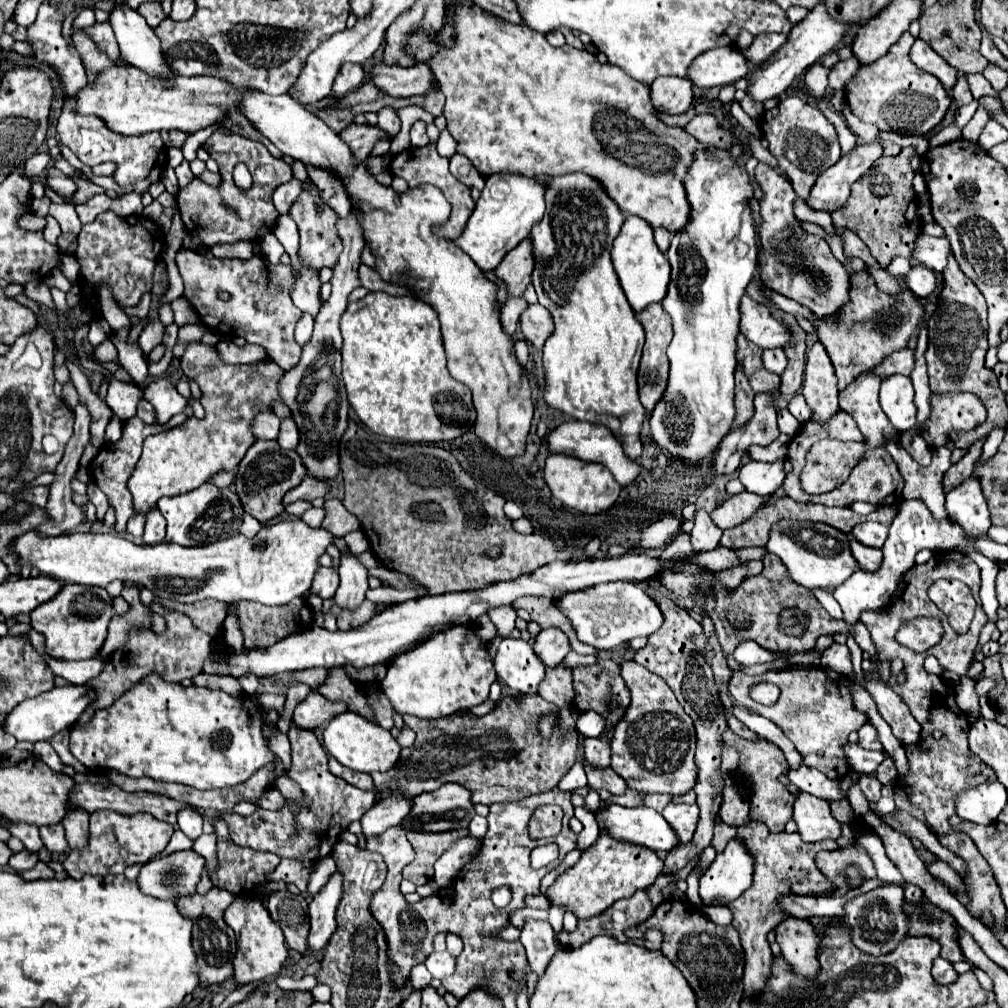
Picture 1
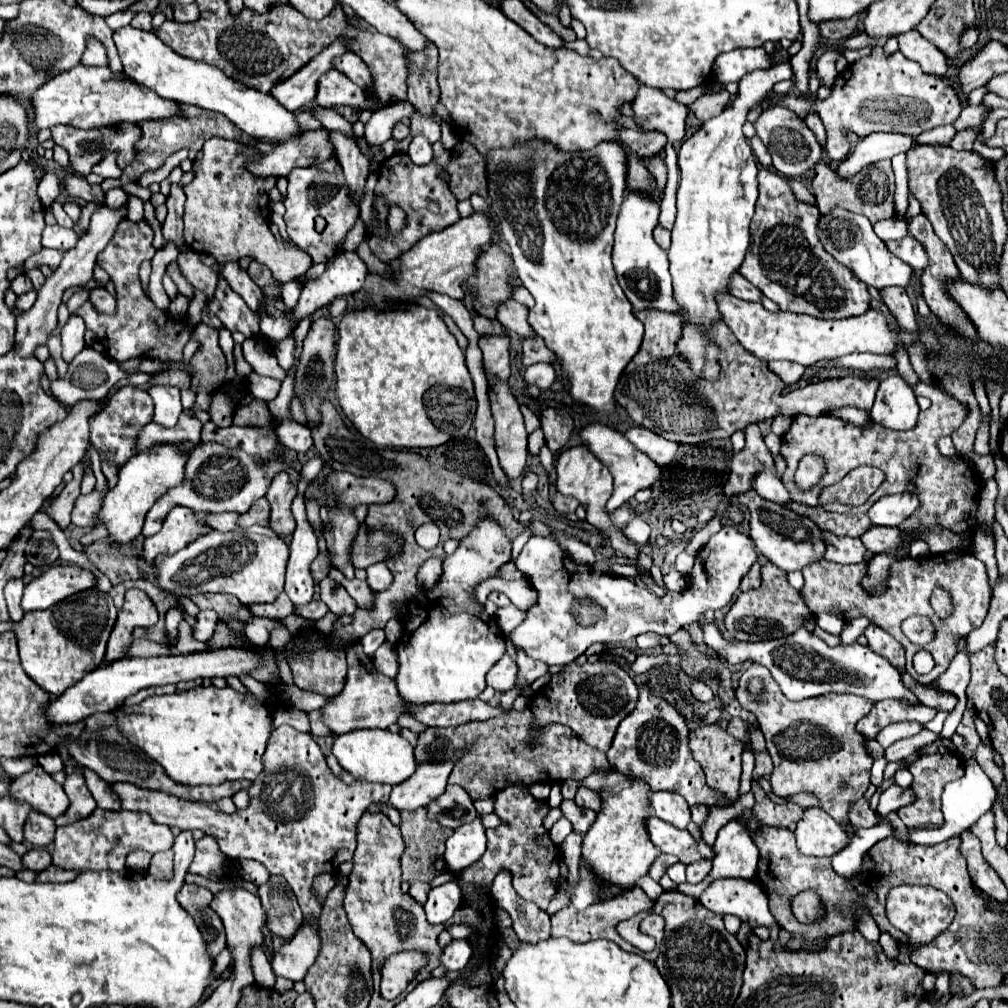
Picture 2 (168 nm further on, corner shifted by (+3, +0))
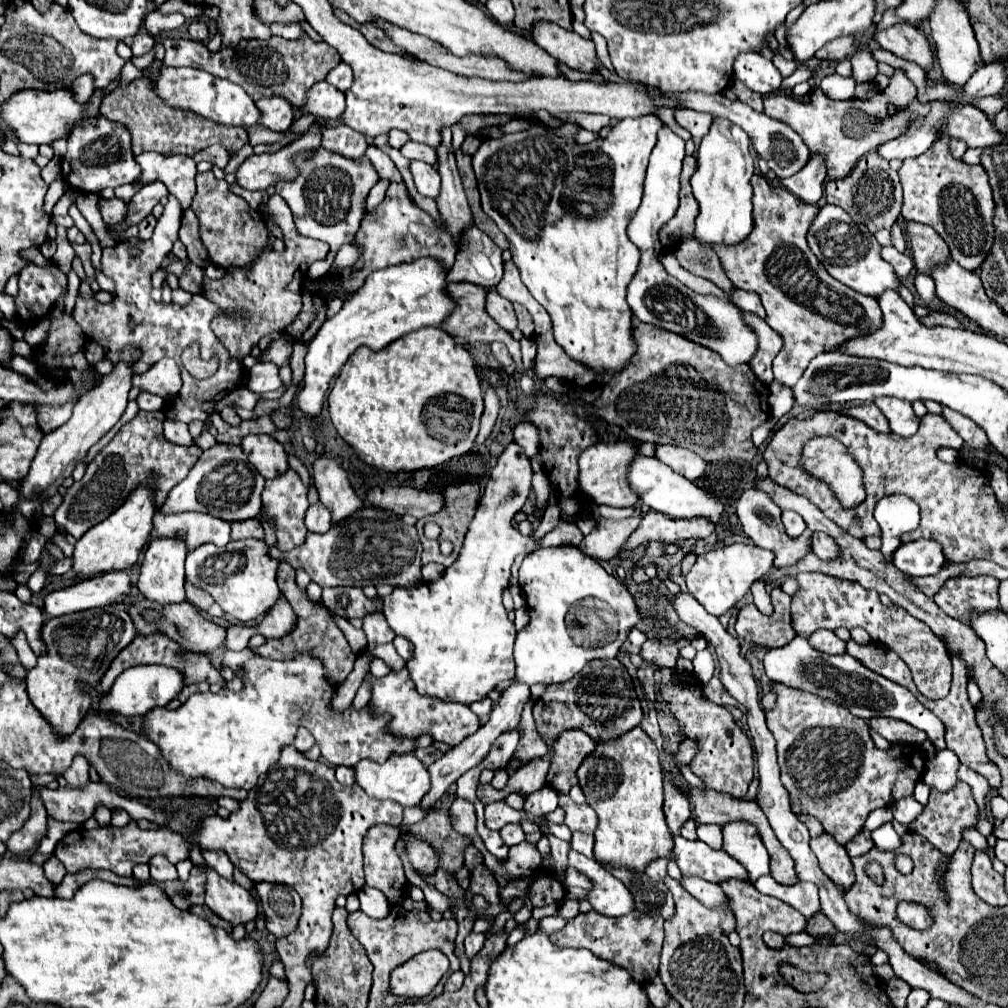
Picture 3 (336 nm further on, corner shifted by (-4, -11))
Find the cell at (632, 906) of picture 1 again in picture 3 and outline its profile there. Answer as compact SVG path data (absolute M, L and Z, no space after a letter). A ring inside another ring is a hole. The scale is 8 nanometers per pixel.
M589 911L579 913L575 919L569 919L569 923L561 931L551 935L551 943L555 943L557 947L589 949L595 957L623 967L633 981L647 985L653 977L657 977L657 963L663 943L663 923L661 919L641 915L639 911L631 911L623 917L605 917L597 911Z

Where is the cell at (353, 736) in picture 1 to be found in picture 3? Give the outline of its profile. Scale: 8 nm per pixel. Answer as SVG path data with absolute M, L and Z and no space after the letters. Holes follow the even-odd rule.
M391 755L385 763L373 763L369 759L361 759L355 767L357 771L357 783L363 787L363 791L373 797L373 799L391 799L399 803L401 807L415 807L421 803L421 799L429 793L431 789L431 779L429 771L425 765L413 755Z

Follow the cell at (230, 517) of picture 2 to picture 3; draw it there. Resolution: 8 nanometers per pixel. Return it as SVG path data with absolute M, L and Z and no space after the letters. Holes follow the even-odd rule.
M183 511L183 513L161 513L153 515L153 531L149 539L157 537L173 537L183 541L187 551L197 549L199 545L213 543L217 547L225 547L229 543L231 523L217 519L207 513Z

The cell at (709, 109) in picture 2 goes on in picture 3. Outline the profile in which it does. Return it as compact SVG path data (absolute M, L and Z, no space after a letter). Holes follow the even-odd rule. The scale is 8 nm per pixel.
M675 109L673 117L675 117L677 125L681 125L683 129L687 129L695 139L705 137L707 131L709 131L709 123L713 121L711 115L689 111L689 109Z

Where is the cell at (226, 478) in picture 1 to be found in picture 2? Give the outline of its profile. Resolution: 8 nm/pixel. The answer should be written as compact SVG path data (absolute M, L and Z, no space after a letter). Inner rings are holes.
M214 442L212 444L198 444L186 464L186 480L178 488L172 488L166 496L162 496L162 500L158 500L150 508L150 512L146 514L144 528L142 528L142 536L144 538L154 536L162 528L162 522L174 504L192 506L196 512L230 510L230 512L244 514L258 498L262 498L268 492L272 476L278 470L284 470L282 462L260 464L258 460L248 456L246 452L238 452L238 450L226 448L222 444L214 444Z

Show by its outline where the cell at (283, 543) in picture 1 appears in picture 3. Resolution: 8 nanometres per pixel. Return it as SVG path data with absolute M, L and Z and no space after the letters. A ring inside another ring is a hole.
M257 539L231 541L227 547L215 547L207 543L197 551L187 553L187 577L189 581L207 591L215 603L241 623L259 621L281 595L277 585L279 561L267 555L267 543Z

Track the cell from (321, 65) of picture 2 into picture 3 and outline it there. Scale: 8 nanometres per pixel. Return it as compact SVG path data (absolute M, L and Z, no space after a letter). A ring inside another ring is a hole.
M259 99L255 101L257 109L261 111L261 125L275 131L275 133L283 133L289 129L289 125L293 123L293 107L289 107L289 103L285 103L285 99Z

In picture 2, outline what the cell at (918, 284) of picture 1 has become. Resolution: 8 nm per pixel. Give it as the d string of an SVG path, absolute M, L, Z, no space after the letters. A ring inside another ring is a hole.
M834 208L830 214L820 216L818 220L818 236L826 248L840 264L850 268L858 280L872 284L874 288L884 288L884 286L902 286L906 288L912 280L912 266L894 256L886 244L874 234L872 224L866 216L848 212L844 208Z

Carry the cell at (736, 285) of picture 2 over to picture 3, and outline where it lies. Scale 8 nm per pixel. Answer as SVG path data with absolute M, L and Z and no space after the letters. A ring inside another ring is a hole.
M683 241L675 249L675 257L683 269L691 271L693 275L713 281L723 291L731 291L733 285L729 283L725 271L721 271L721 263L711 247L699 245L697 241Z

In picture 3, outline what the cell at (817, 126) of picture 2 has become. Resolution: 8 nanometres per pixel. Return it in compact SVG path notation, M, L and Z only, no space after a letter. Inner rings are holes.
M813 157L797 175L791 175L787 179L777 179L781 187L791 191L795 197L803 199L805 203L819 203L823 197L823 183L825 183L825 165L821 157Z

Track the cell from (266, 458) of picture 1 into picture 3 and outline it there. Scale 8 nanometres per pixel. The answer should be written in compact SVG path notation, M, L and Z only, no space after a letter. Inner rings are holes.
M247 519L247 521L235 521L231 523L231 539L263 539L263 527L259 519Z

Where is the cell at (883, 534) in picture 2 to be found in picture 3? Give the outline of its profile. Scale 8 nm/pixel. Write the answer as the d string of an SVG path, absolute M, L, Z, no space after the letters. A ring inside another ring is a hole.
M935 539L903 543L893 555L893 565L911 577L937 575L945 565L943 547Z

